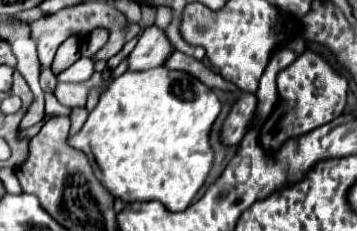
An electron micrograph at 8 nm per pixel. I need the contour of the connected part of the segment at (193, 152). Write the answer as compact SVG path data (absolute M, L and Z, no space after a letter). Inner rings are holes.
M157 67L157 69L147 69L147 71L125 71L123 75L119 75L113 81L113 85L105 93L101 93L99 103L89 113L89 119L83 125L83 129L75 137L69 137L69 145L87 153L89 159L93 155L97 177L115 197L121 197L123 201L151 201L151 199L155 199L155 201L161 201L169 211L183 211L183 209L187 209L191 199L197 195L197 191L203 187L205 177L209 175L209 171L213 167L213 149L211 149L209 139L211 139L211 127L217 121L219 113L221 113L221 101L217 99L217 95L205 83L201 83L197 77L193 77L185 71L173 71L173 69L167 69L167 67Z

